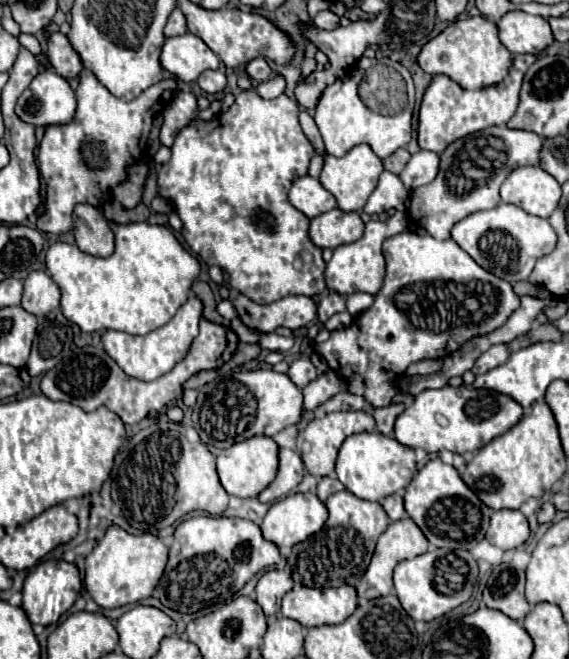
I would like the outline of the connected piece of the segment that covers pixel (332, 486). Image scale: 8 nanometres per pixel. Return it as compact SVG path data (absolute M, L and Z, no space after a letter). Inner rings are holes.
M325 476L325 478L321 478L319 484L317 484L317 496L319 496L321 502L325 502L331 494L335 494L335 492L339 492L339 490L343 490L343 484L341 484L335 476Z

